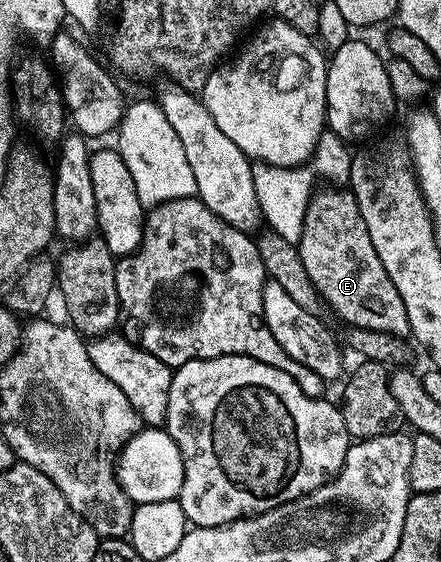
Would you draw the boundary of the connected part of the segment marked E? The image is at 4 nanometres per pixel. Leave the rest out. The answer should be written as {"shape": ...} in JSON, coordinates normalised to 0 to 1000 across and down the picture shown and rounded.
{"shape":[[[778,333],[732,335],[705,347],[676,434],[683,466],[698,482],[710,511],[723,520],[739,548],[780,571],[780,580],[807,578],[921,601],[932,584],[927,560],[918,560],[918,539],[909,539],[909,525],[900,525],[891,496],[882,496],[873,475],[864,475],[864,461],[855,461],[855,447],[846,447],[846,425],[837,425],[837,404],[828,404],[828,390],[819,390],[819,368],[810,368],[810,354]]]}

